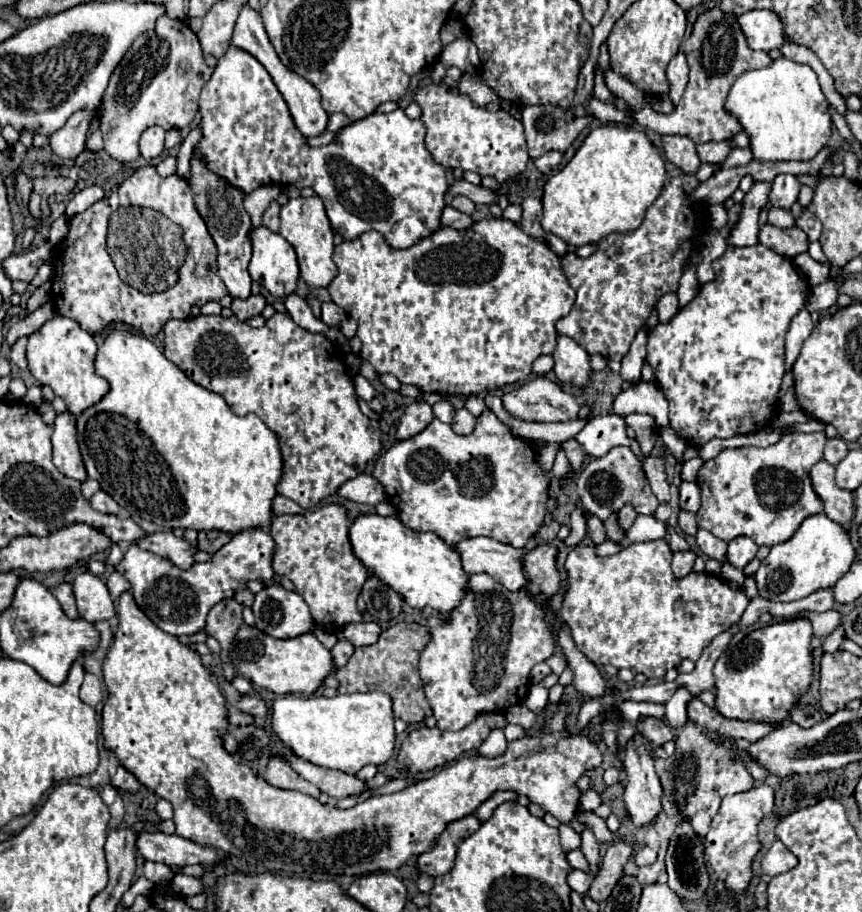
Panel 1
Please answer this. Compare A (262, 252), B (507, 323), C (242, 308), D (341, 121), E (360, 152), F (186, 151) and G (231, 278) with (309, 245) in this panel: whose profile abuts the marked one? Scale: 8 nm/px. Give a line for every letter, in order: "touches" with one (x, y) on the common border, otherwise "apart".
A: touches (294, 252)
B: touches (335, 265)
C: apart
D: apart
E: touches (325, 212)
F: apart
G: apart

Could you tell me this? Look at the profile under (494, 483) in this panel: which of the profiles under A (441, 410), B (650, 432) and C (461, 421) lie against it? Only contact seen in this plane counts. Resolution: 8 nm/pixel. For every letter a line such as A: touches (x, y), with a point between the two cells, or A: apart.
A: touches (442, 421)
B: apart
C: touches (463, 435)

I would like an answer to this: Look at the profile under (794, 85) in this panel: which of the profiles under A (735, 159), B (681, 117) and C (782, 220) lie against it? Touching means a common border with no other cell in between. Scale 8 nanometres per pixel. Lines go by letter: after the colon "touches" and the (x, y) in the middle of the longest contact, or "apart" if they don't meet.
A: touches (751, 152)
B: touches (731, 88)
C: apart

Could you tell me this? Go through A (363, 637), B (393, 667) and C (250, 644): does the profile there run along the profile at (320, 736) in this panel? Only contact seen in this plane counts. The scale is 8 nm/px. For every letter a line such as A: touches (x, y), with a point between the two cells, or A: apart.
A: apart
B: touches (375, 691)
C: touches (297, 694)

